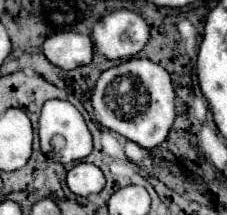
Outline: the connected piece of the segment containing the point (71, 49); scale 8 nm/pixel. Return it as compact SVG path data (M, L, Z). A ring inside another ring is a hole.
M76 31L56 33L44 41L44 55L60 69L76 69L92 61L92 41Z

